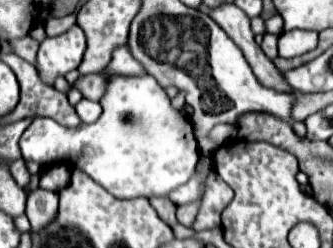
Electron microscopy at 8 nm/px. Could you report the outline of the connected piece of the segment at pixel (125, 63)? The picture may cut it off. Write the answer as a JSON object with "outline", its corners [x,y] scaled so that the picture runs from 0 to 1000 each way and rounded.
{"outline":[[[345,194],[333,258],[303,290],[309,306],[429,306],[441,298],[435,274],[387,218],[381,194]]]}

